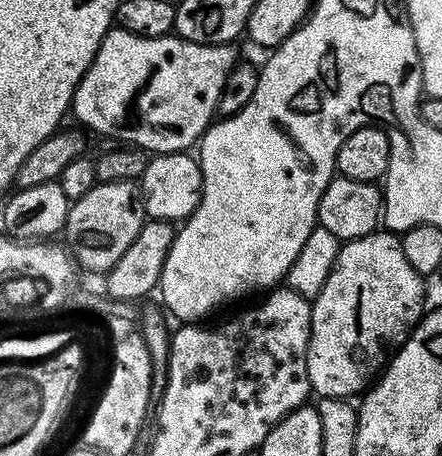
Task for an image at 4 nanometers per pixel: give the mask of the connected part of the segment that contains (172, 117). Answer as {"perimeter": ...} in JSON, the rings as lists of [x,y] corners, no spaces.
{"perimeter":[[[110,28],[106,32],[105,38],[97,42],[97,50],[90,60],[87,71],[82,73],[81,80],[76,82],[71,106],[72,116],[77,116],[87,128],[94,129],[95,132],[102,133],[105,137],[118,137],[121,140],[118,142],[132,143],[136,148],[144,149],[153,155],[159,153],[180,153],[182,151],[192,150],[200,142],[202,135],[205,134],[205,130],[209,128],[211,122],[214,120],[215,114],[217,113],[219,95],[223,91],[223,83],[227,83],[227,75],[231,75],[234,65],[239,60],[239,54],[233,48],[234,46],[232,44],[204,45],[203,43],[191,43],[176,35],[147,39],[139,35],[131,35],[126,29]]]}

